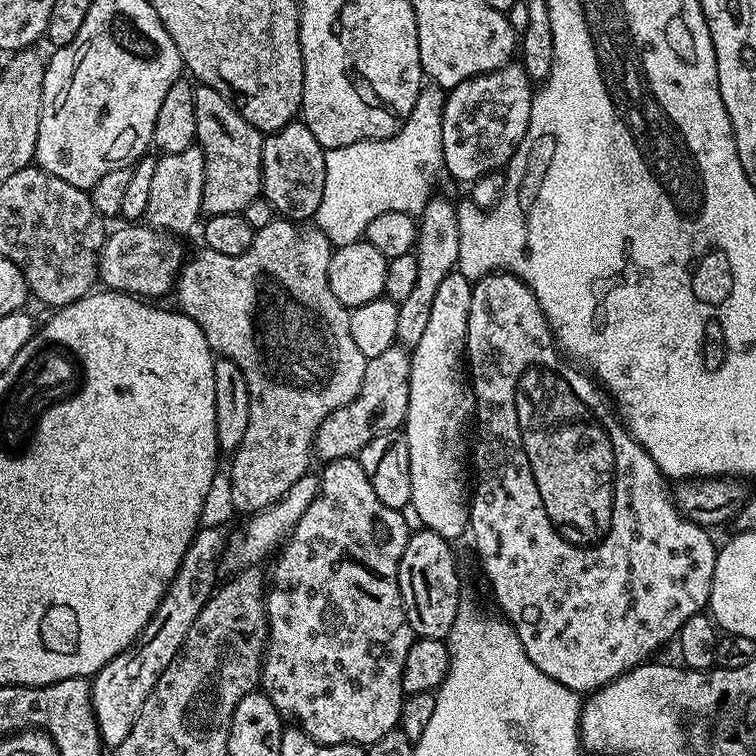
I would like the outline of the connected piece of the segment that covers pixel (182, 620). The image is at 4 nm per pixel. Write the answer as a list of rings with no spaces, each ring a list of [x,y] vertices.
[[[201,527],[140,639],[131,648],[106,662],[106,666],[91,677],[92,709],[105,749],[116,748],[128,737],[146,698],[150,698],[150,690],[154,690],[158,678],[162,678],[166,666],[170,666],[178,654],[186,634],[190,634],[190,626],[194,626],[198,614],[202,614],[202,606],[206,606],[208,597],[216,591],[216,563],[225,548],[226,540],[220,537],[218,529]]]

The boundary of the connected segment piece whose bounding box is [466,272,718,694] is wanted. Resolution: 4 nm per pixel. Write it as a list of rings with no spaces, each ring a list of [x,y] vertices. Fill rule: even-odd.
[[[493,272],[491,276],[483,276],[481,280],[473,283],[466,368],[470,373],[472,393],[476,396],[475,484],[470,496],[470,536],[476,539],[476,552],[480,555],[484,576],[488,579],[501,610],[505,612],[501,613],[516,631],[518,638],[522,638],[522,646],[526,646],[526,654],[530,654],[530,662],[534,662],[534,666],[538,666],[542,674],[550,674],[554,682],[562,682],[562,686],[574,690],[577,694],[594,693],[623,672],[629,672],[649,658],[655,657],[652,655],[671,636],[673,639],[690,617],[701,615],[709,607],[718,544],[708,537],[709,529],[705,525],[696,524],[681,516],[670,491],[670,484],[668,488],[663,474],[660,473],[663,472],[661,465],[656,464],[654,458],[650,458],[646,449],[618,419],[618,413],[603,387],[587,371],[577,370],[565,359],[554,343],[552,329],[548,327],[548,319],[538,306],[538,298],[534,298],[532,291],[517,276],[508,272]]]

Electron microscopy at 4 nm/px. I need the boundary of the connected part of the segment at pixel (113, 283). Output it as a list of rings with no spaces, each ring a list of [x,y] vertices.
[[[132,222],[128,228],[120,228],[117,232],[109,231],[104,241],[104,249],[100,251],[100,270],[98,280],[105,289],[113,292],[127,292],[133,296],[141,298],[156,298],[164,291],[173,287],[174,281],[181,268],[184,267],[186,253],[179,244],[175,235],[158,232],[155,228],[149,228],[140,222]]]

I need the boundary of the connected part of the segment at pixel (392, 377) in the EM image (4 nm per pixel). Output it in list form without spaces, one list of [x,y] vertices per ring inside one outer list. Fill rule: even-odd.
[[[393,346],[378,354],[378,358],[370,358],[360,393],[346,406],[334,410],[334,414],[330,414],[330,418],[326,418],[322,426],[318,426],[315,455],[319,459],[321,456],[321,461],[324,462],[343,456],[356,456],[372,441],[373,436],[397,431],[408,418],[411,366],[409,349],[403,346]]]

